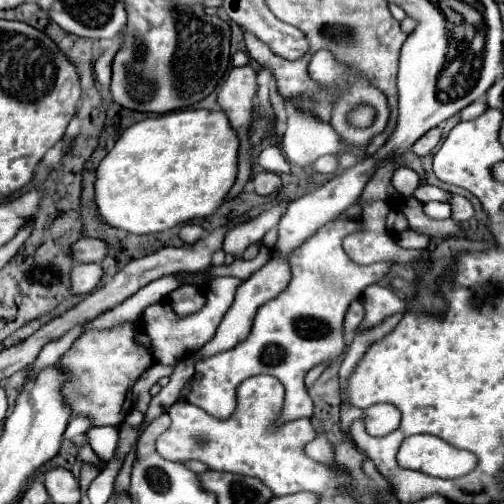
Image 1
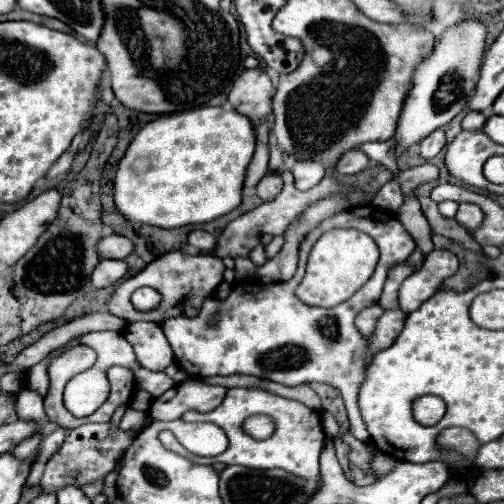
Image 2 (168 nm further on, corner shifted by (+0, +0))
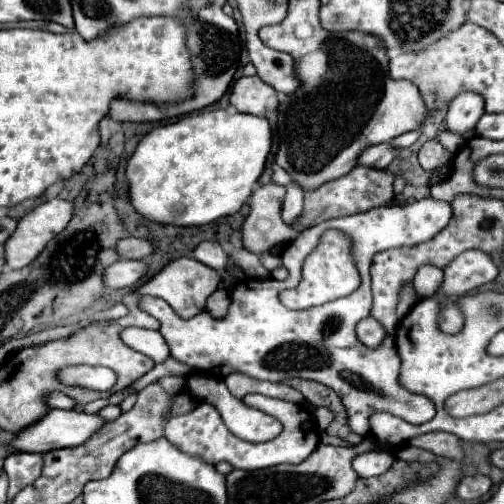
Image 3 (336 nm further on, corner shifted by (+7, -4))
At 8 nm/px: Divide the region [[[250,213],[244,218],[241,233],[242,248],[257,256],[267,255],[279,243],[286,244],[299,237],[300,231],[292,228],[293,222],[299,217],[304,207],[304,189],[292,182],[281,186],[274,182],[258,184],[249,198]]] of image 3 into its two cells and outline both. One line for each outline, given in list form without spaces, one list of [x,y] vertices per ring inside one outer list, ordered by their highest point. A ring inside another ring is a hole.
[[[274,182],[259,183],[254,188],[251,198],[249,198],[250,213],[244,218],[242,228],[239,230],[242,248],[257,256],[267,255],[267,251],[276,247],[279,243],[286,244],[299,237],[300,231],[286,225],[282,220],[282,208],[286,193],[286,186],[281,186]]]
[[[292,182],[286,186],[287,193],[282,208],[282,220],[288,226],[293,226],[293,222],[299,217],[304,207],[304,189]]]

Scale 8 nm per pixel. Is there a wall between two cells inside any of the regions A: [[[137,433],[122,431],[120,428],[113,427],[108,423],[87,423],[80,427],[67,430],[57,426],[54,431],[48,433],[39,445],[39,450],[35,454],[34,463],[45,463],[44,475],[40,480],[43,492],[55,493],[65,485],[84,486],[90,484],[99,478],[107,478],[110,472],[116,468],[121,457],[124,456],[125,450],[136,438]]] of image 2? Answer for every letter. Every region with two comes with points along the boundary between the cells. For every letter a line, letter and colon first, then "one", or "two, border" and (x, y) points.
A: two, border (67, 430), (61, 446), (45, 464)

